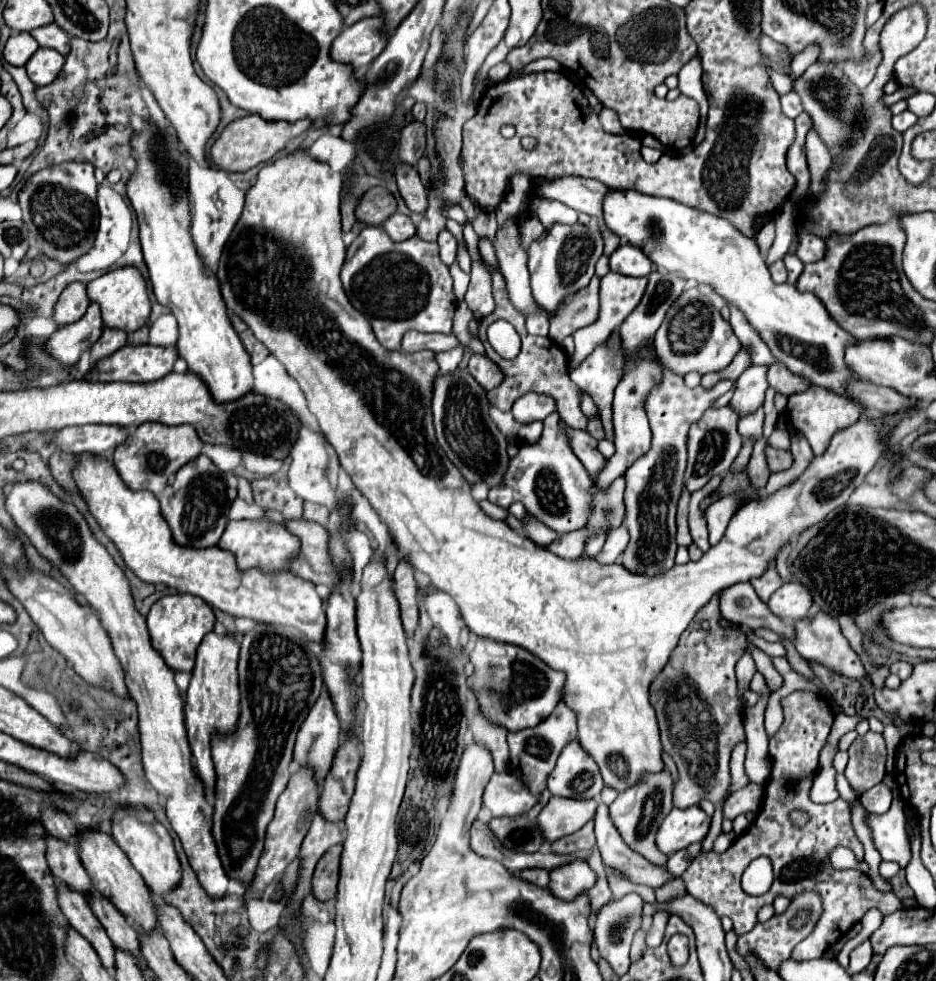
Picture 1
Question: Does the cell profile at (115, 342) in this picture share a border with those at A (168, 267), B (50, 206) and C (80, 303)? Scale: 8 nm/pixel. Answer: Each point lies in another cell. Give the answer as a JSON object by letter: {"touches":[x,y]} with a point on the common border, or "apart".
{"A":"apart","B":"apart","C":"apart"}

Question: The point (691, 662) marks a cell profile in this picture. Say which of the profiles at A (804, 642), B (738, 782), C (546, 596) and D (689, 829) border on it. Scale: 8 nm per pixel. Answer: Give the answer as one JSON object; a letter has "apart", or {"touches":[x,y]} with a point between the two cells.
{"A":"apart","B":{"touches":[729,763]},"C":{"touches":[664,668]},"D":{"touches":[685,808]}}

